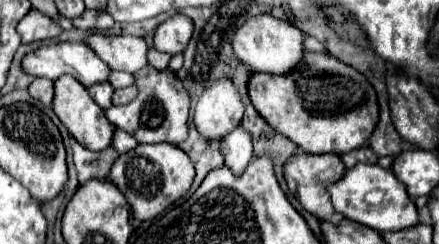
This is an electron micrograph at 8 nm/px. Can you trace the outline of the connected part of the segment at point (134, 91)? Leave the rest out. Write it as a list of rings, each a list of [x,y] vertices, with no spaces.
[[[136,85],[124,87],[124,89],[116,89],[114,95],[112,95],[112,103],[114,103],[114,105],[126,105],[126,103],[130,103],[136,95],[138,95],[138,87],[136,87]]]

